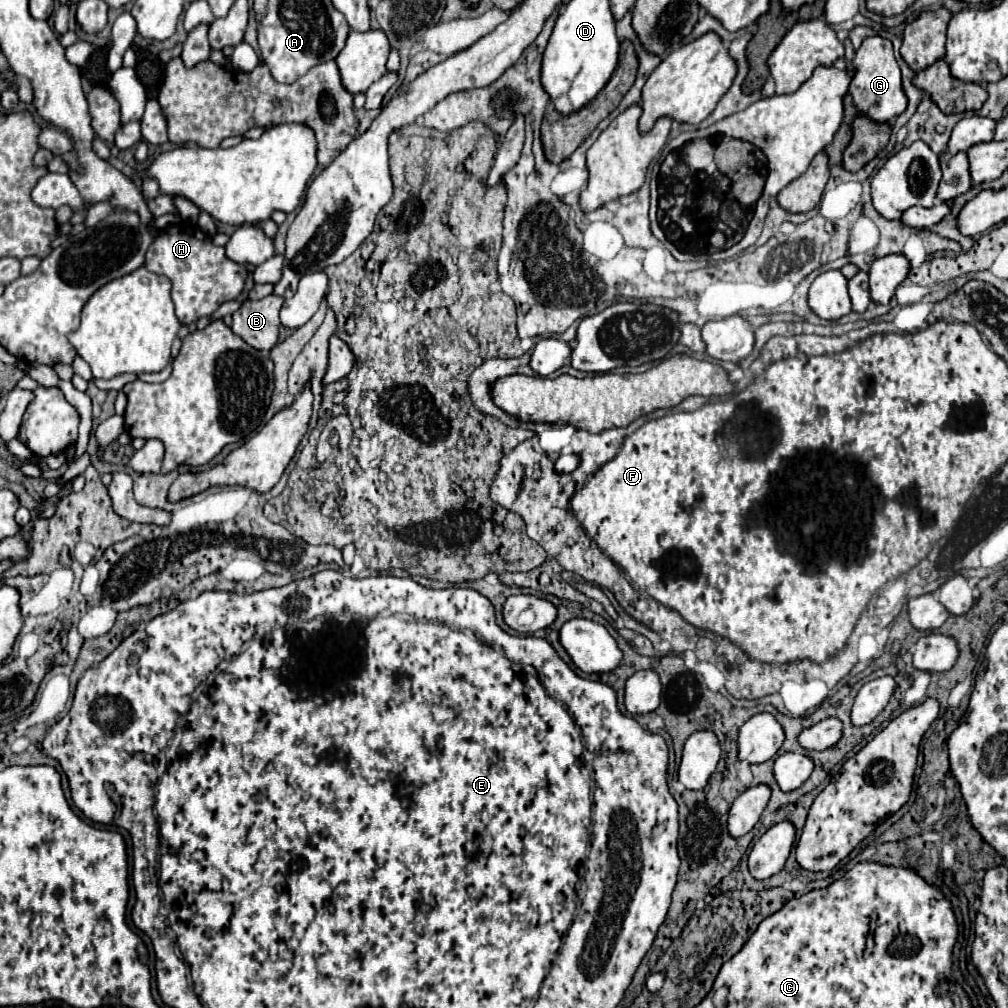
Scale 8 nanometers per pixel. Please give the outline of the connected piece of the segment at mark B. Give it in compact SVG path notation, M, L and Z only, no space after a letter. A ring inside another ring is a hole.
M269 295L259 301L243 301L233 313L233 333L253 349L273 349L279 337L279 309L283 297Z

